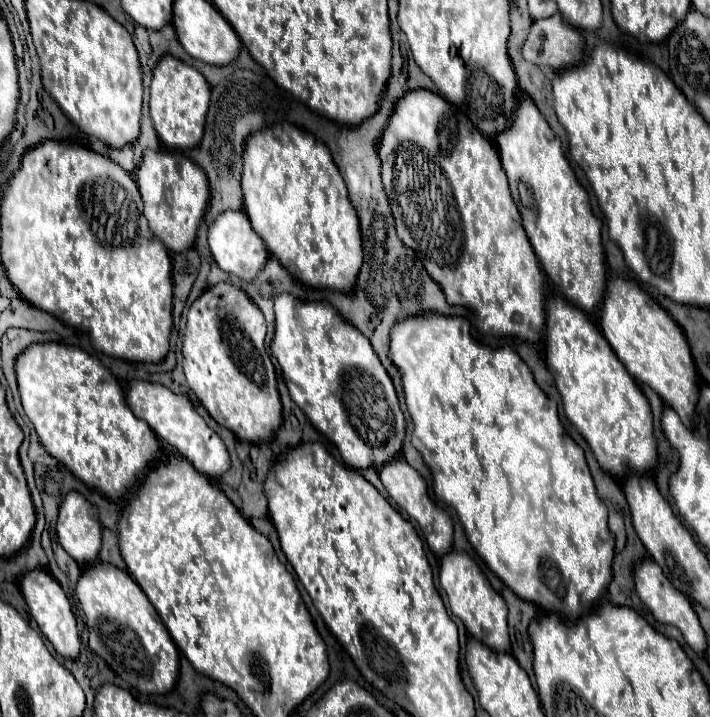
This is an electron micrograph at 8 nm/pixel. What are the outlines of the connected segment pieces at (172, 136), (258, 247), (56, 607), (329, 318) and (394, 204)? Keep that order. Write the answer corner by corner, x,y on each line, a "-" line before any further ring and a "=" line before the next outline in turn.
165,55
153,71
153,81
151,81
151,89
149,89
151,119
153,119
153,125
155,125
155,131
161,139
161,143
171,149
197,147
203,137
203,125
205,125
207,109
209,109
209,97
211,97
209,83
195,67
183,63
177,57
=
243,211
221,213
211,223
211,227
209,227
209,249
211,249
211,255
213,255
215,263
223,271
241,277
241,281
253,281
263,271
263,267
265,267
265,263
269,259
265,243
253,231
253,227
251,227
251,223
249,223
249,219
247,219
247,215
=
43,569
39,573
25,573
21,579
21,591
25,595
25,601
29,605
33,619
37,621
41,633
49,639
53,649
65,659
79,659
81,637
77,631
77,619
71,611
71,603
69,603
67,595
63,593
57,579
49,571
43,571
=
289,293
275,297
275,323
271,351
281,365
287,391
311,425
335,443
343,461
367,469
397,459
405,417
391,377
369,339
329,303
301,303
=
417,89
415,93
407,93
407,97
403,97
403,101
397,103
395,113
391,115
391,121
387,123
387,129
383,131
379,157
381,157
381,163
383,163
383,185
385,185
385,189
389,189
387,197
389,197
391,211
393,211
393,217
395,217
397,233
399,233
401,241
405,245
409,245
417,253
417,257
421,257
423,267
427,269
431,279
441,285
441,289
443,289
443,293
447,297
447,303
471,309
475,313
475,317
477,317
475,327
480,334
494,336
515,335
515,337
521,337
527,343
541,341
543,327
545,327
545,279
543,279
539,261
537,261
537,257
535,257
535,253
533,253
533,249
531,249
531,245
527,241
527,235
525,235
525,229
521,225
521,215
517,211
517,205
515,205
515,201
513,201
513,197
509,193
507,177
505,177
505,173
501,169
499,153
491,145
491,141
487,137
483,137
483,133
479,133
475,129
475,125
471,125
471,121
467,121
467,115
459,113
459,109
455,109
455,105
443,101
443,97
439,97
437,93

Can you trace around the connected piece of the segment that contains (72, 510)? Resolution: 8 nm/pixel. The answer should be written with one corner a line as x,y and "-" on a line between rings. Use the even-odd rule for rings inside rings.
71,491
59,507
57,537
61,547
81,565
93,563
101,549
101,523
95,507
77,491

